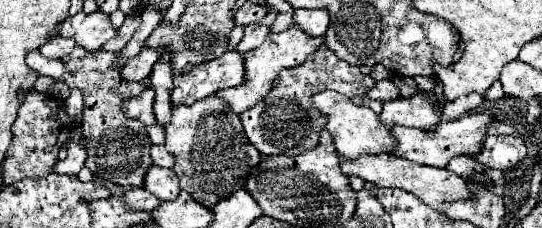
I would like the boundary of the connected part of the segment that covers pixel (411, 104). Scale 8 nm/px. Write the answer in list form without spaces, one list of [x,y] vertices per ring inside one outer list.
[[[416,93],[408,99],[392,99],[382,103],[384,109],[378,115],[380,123],[386,127],[390,125],[404,125],[404,127],[418,127],[418,129],[434,129],[440,121],[440,113],[436,105],[432,105],[430,97],[424,93]]]

